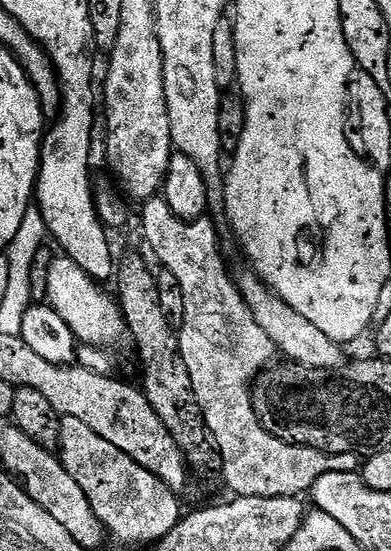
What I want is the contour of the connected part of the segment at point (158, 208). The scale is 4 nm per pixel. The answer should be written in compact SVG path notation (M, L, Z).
M155 198L147 200L141 205L142 208L142 232L146 235L146 240L150 243L150 248L154 251L156 259L162 263L161 267L165 271L170 272L176 282L180 282L180 291L184 294L184 322L177 329L178 345L180 346L180 354L184 366L188 366L188 378L192 378L192 390L196 394L196 402L200 406L200 410L204 414L204 422L208 426L212 437L212 443L218 450L220 457L220 476L226 479L226 484L231 488L235 497L240 496L271 496L272 498L280 498L281 496L301 497L303 494L309 493L310 487L314 485L318 478L324 478L324 474L332 474L333 472L358 472L360 468L360 457L356 452L348 454L328 454L320 450L312 450L311 448L301 448L295 444L284 442L280 438L276 438L272 434L268 434L268 430L264 430L264 426L260 422L260 418L254 409L254 397L252 395L252 385L256 375L255 369L250 369L248 365L242 361L242 356L238 352L271 352L275 351L272 338L268 338L268 334L264 334L264 329L256 322L256 318L252 318L252 312L248 310L248 306L244 302L244 298L238 290L237 283L232 279L232 272L226 269L226 260L222 257L222 248L218 245L218 232L214 229L214 224L209 218L201 218L194 221L182 221L179 217L174 216L169 208L168 202L164 198Z

